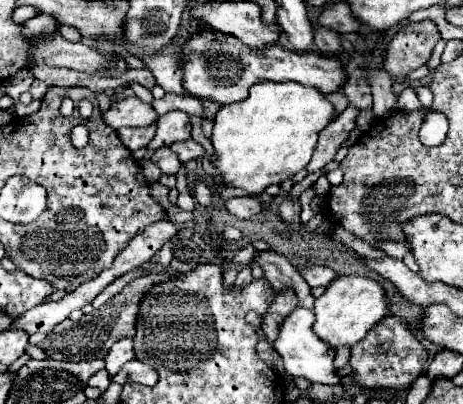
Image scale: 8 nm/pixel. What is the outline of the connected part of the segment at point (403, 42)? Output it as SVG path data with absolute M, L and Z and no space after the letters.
M426 19L420 23L408 23L392 37L384 59L384 69L390 75L408 75L412 69L426 65L438 39L440 31L432 21Z

